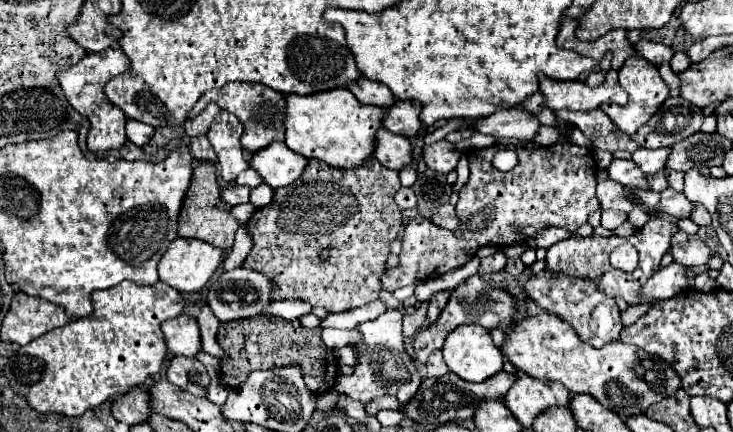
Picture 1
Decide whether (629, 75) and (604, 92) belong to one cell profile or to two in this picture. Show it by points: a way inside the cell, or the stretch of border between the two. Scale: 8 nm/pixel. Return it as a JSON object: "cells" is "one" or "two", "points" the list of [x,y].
{"cells":"two","points":[[600,108],[600,105],[605,102],[625,105],[629,101],[628,93],[620,85],[618,68]]}

